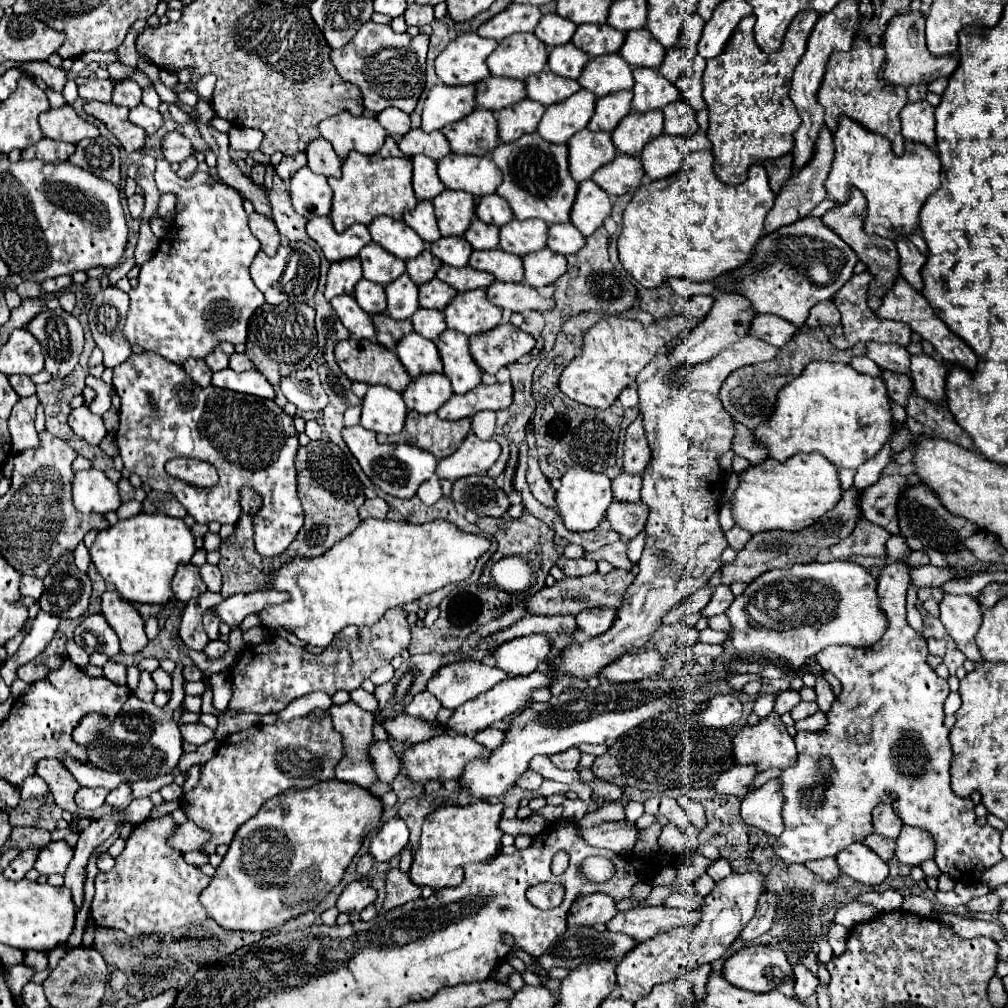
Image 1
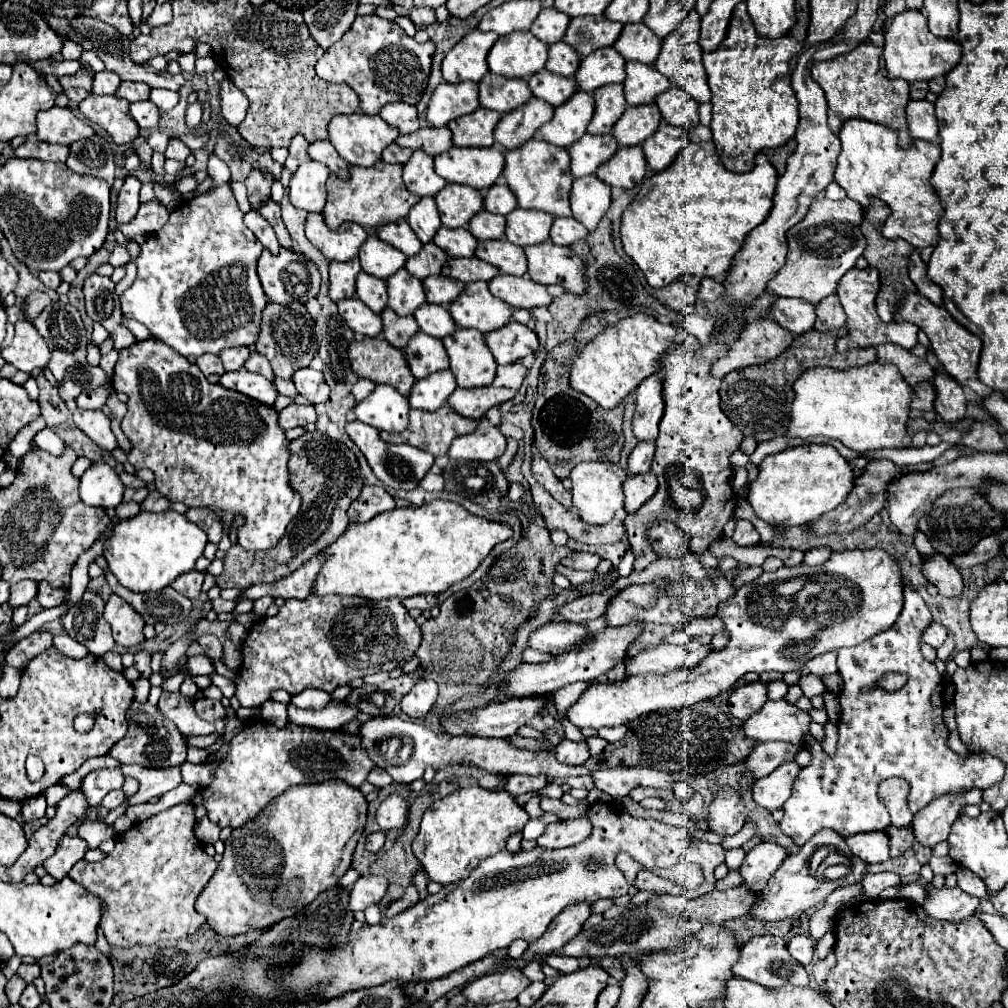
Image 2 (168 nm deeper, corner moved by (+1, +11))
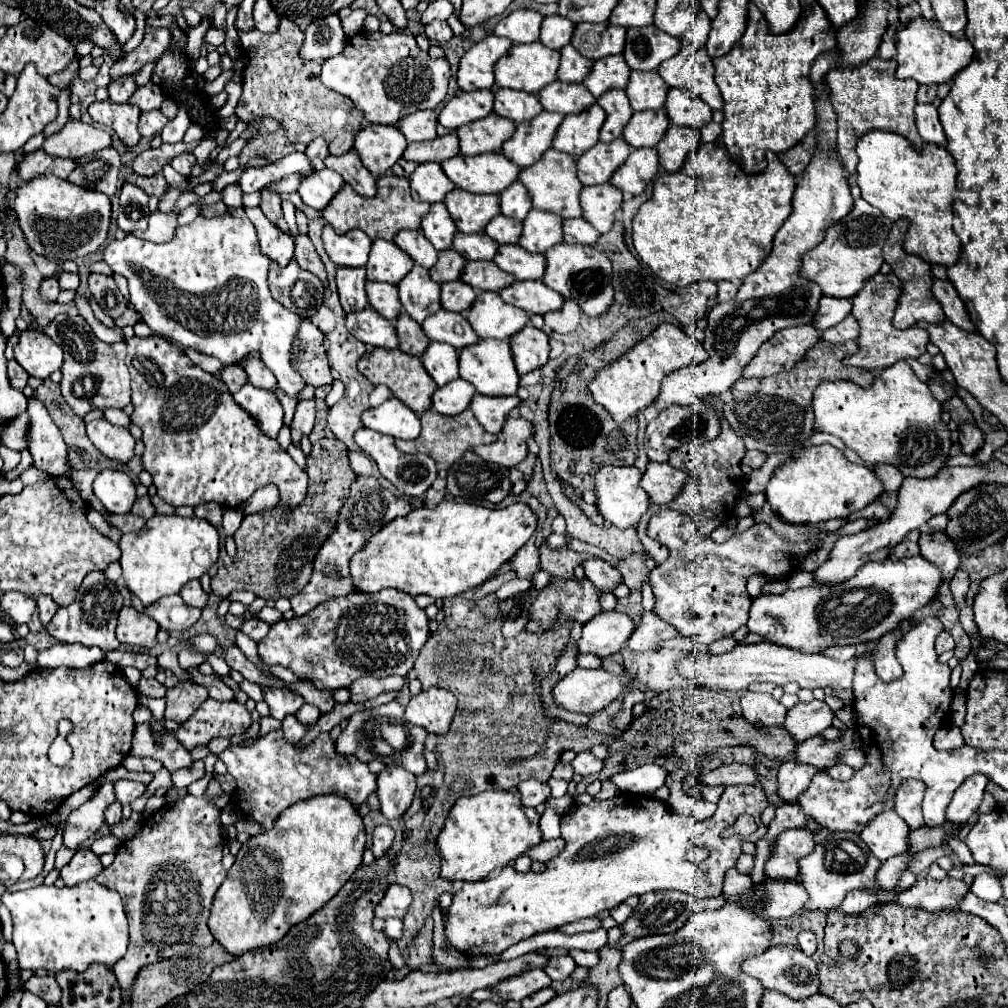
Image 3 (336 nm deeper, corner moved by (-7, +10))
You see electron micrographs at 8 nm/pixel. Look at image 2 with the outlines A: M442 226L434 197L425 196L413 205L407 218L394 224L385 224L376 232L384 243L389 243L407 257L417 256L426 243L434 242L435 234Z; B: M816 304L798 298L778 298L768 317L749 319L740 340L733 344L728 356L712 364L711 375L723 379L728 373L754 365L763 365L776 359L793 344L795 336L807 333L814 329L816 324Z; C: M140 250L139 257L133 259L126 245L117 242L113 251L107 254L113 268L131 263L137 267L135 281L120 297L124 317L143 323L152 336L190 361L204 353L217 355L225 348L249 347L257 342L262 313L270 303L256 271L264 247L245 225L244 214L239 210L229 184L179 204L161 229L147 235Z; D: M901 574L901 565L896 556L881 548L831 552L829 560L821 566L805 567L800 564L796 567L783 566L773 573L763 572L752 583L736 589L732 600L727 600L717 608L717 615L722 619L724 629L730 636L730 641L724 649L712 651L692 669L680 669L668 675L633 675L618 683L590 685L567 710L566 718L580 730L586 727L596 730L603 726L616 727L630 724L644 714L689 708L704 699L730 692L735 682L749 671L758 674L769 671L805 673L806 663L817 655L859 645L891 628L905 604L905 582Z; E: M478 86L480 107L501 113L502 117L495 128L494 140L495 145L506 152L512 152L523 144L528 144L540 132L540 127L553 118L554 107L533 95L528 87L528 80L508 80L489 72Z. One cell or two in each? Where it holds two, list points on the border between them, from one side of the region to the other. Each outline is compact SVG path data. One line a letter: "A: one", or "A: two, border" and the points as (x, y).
A: two, border (406, 218), (405, 220), (413, 234), (424, 243)
B: two, border (767, 317), (772, 318), (795, 335)
C: one
D: one
E: two, border (533, 95), (521, 107), (501, 115)

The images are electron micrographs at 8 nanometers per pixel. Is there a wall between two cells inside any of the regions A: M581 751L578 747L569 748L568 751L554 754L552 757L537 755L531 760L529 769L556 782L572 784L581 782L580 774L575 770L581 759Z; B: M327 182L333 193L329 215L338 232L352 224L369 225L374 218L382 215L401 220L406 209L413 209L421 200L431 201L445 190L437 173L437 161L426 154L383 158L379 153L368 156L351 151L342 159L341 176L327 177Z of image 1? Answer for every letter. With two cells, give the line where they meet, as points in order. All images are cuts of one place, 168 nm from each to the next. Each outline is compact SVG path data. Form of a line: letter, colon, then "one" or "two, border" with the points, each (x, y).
A: two, border (550, 757), (549, 759), (558, 767), (574, 769)
B: two, border (412, 157), (411, 183), (415, 198), (418, 201)

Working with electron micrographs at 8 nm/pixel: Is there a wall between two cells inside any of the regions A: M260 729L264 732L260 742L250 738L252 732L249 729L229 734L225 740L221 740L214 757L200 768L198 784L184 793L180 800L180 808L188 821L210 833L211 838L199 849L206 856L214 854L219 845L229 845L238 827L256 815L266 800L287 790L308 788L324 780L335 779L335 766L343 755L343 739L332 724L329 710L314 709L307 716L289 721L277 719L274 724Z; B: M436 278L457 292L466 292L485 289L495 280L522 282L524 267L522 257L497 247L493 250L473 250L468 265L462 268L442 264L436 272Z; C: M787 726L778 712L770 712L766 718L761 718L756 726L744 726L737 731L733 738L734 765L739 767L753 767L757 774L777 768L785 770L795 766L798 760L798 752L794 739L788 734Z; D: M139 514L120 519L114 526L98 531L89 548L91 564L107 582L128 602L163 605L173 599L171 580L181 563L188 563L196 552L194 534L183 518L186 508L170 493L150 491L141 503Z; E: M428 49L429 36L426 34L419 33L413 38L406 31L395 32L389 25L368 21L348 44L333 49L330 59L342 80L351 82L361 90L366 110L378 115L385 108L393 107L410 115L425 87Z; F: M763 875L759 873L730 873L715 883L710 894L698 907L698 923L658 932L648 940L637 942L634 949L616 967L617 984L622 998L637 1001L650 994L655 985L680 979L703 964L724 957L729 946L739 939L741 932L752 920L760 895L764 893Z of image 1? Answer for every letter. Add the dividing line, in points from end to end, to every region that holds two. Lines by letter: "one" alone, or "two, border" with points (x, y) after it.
A: one
B: two, border (467, 265), (488, 272), (495, 279)
C: one
D: two, border (141, 511), (166, 513), (182, 519)
E: one
F: one

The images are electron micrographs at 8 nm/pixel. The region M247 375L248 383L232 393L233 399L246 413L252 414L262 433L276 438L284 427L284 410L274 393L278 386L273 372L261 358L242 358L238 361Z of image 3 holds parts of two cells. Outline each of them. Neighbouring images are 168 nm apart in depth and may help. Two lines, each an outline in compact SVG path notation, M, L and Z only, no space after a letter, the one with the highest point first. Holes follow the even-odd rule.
M242 358L238 363L245 371L248 383L253 384L253 387L257 386L258 389L271 391L276 390L276 386L278 386L277 379L275 379L273 372L269 371L269 368L261 361L261 358Z
M245 383L232 395L241 409L245 409L246 413L253 415L254 421L257 421L262 433L277 439L278 433L285 425L284 410L274 391L258 389L251 383Z

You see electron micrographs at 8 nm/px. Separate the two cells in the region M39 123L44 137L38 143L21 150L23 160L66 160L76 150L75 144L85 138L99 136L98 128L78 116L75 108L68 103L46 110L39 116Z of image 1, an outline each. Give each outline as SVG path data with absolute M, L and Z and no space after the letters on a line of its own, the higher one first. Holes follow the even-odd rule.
M68 103L46 110L39 116L39 123L44 137L70 144L99 136L98 128L78 116L75 108Z
M43 137L38 143L21 150L21 158L23 160L37 159L42 162L56 162L68 159L75 150L75 144Z

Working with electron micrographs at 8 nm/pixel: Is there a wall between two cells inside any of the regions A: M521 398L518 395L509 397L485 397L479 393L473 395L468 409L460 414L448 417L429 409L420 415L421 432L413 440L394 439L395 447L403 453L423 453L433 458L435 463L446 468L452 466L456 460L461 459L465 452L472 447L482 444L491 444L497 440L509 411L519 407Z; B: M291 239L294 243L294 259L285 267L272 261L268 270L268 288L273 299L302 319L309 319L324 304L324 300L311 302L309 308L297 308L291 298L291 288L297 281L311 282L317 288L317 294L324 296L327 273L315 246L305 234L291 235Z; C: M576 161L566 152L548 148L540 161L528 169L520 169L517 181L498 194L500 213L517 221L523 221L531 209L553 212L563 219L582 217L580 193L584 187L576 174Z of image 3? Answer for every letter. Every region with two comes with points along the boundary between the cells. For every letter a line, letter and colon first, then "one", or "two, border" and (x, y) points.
A: two, border (468, 409), (472, 411), (474, 418), (483, 428), (496, 435)
B: two, border (294, 258), (303, 269), (314, 273), (324, 282)
C: two, border (517, 179), (524, 185), (532, 208)

